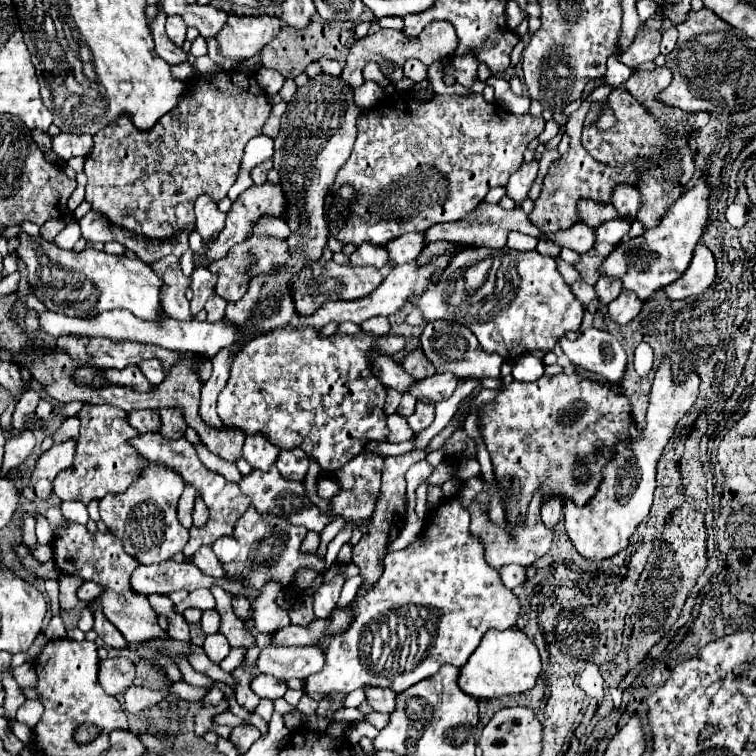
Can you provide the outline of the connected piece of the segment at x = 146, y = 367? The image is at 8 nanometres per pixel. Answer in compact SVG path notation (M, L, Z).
M148 359L148 361L142 361L138 367L148 377L148 381L152 381L154 385L158 385L158 383L164 381L164 373L162 373L162 367L158 365L158 361Z

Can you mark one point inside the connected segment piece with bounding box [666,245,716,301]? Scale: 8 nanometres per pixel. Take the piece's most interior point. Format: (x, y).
(702, 272)

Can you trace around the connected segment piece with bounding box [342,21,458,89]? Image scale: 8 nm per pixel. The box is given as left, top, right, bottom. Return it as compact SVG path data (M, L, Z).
M432 21L422 33L420 37L416 39L410 39L406 37L404 33L400 31L394 31L394 29L378 29L374 31L372 35L364 37L364 39L358 39L352 47L350 47L350 53L348 53L348 59L346 59L346 67L344 67L344 73L342 73L342 79L352 87L360 87L362 85L362 69L368 61L376 61L376 63L392 63L394 67L402 67L408 59L418 59L422 61L424 65L432 65L432 63L438 63L446 57L446 53L452 53L454 51L454 45L458 43L458 37L454 33L454 27L448 23L448 21Z

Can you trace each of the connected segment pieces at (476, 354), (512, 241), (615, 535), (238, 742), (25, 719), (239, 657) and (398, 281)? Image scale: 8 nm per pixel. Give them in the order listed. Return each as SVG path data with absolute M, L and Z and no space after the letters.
M430 321L430 323L426 323L426 327L424 327L422 335L420 335L420 347L422 347L424 355L428 357L428 361L434 363L438 373L452 371L460 379L498 377L500 367L504 363L502 357L498 357L496 353L492 353L492 355L486 353L480 347L476 335L468 327L464 327L460 323L450 323L450 321Z
M512 231L508 235L508 247L510 249L516 249L516 251L532 251L536 249L538 241L534 237L526 237L524 233L518 233L518 231Z
M664 361L656 371L654 385L650 391L646 427L638 433L636 439L620 441L616 445L614 461L606 465L602 489L598 489L594 501L590 501L590 505L584 505L584 509L578 509L572 501L564 503L566 533L574 549L582 557L590 561L602 561L614 557L616 553L628 547L630 537L634 535L636 527L644 521L644 517L650 513L652 507L652 493L656 489L654 469L658 463L658 455L660 451L664 451L664 445L674 435L676 423L694 405L698 397L698 385L700 385L700 377L696 373L684 373L682 377L678 377L678 373L670 367L670 363Z
M234 727L230 735L230 741L236 745L238 753L246 753L252 747L252 743L258 739L260 739L260 733L254 727Z
M26 701L16 713L16 721L26 723L30 729L34 729L42 717L42 711L44 711L44 707L40 701Z
M244 647L232 648L228 656L220 663L221 669L227 673L232 673L243 661L246 652L247 649Z
M454 245L454 249L450 249L448 253L428 261L426 265L418 267L416 261L410 261L406 265L398 265L398 267L392 267L390 273L384 277L382 285L378 285L378 289L374 289L372 293L368 293L366 297L358 299L358 301L328 301L326 305L322 305L322 309L318 309L314 315L310 317L298 317L294 323L296 325L314 325L316 329L324 327L326 323L330 321L336 321L336 323L344 323L344 321L352 321L356 325L364 323L366 319L370 317L376 317L376 315L392 315L392 313L398 313L406 303L410 303L410 299L414 295L422 295L428 287L428 283L434 283L442 273L444 269L448 267L450 263L450 257L456 253L456 249L460 249L462 245Z

